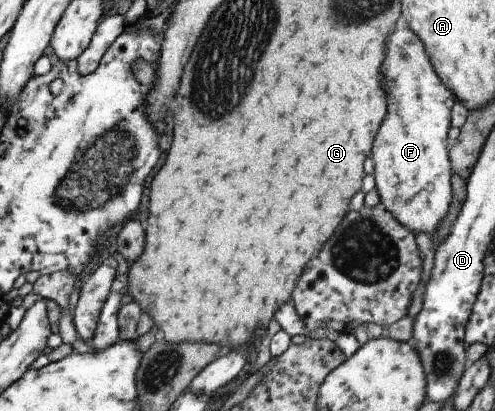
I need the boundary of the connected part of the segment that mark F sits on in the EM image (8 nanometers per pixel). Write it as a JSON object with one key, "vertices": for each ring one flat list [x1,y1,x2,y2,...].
{"vertices":[[407,27,393,30,386,37,384,60,381,66,381,87,387,98,386,114,377,128,371,144,369,159,372,160,375,189,380,203,411,233,424,232,432,236,442,218,448,213,452,199,449,178,451,168,448,151,450,142,446,132,450,127,450,108,455,96,444,86,430,64,422,41]]}

